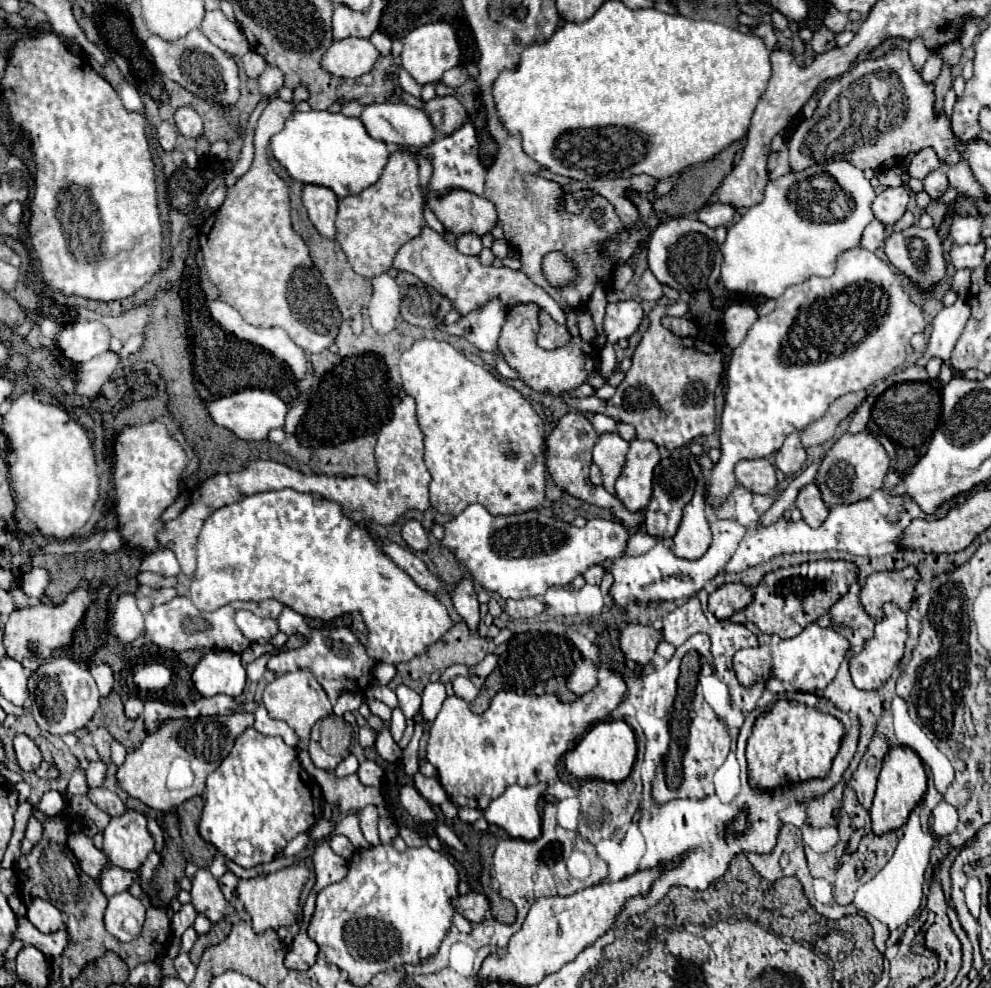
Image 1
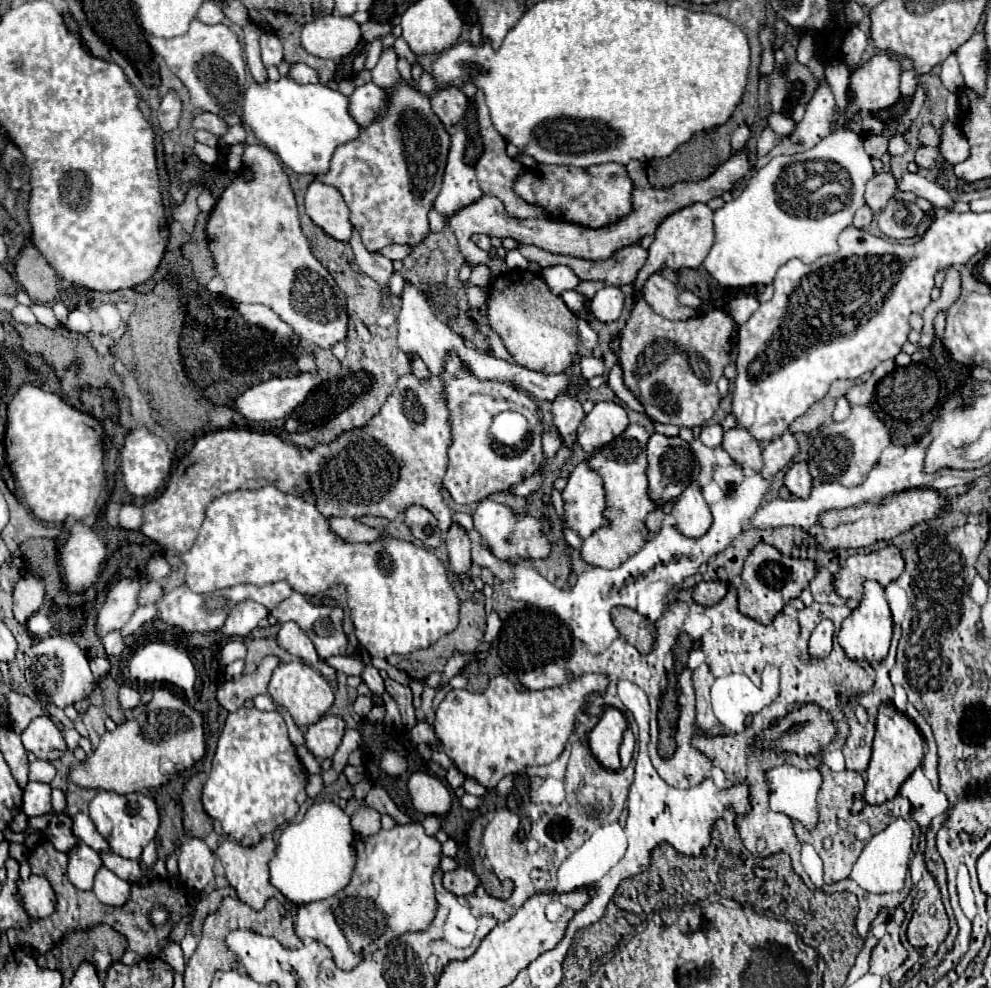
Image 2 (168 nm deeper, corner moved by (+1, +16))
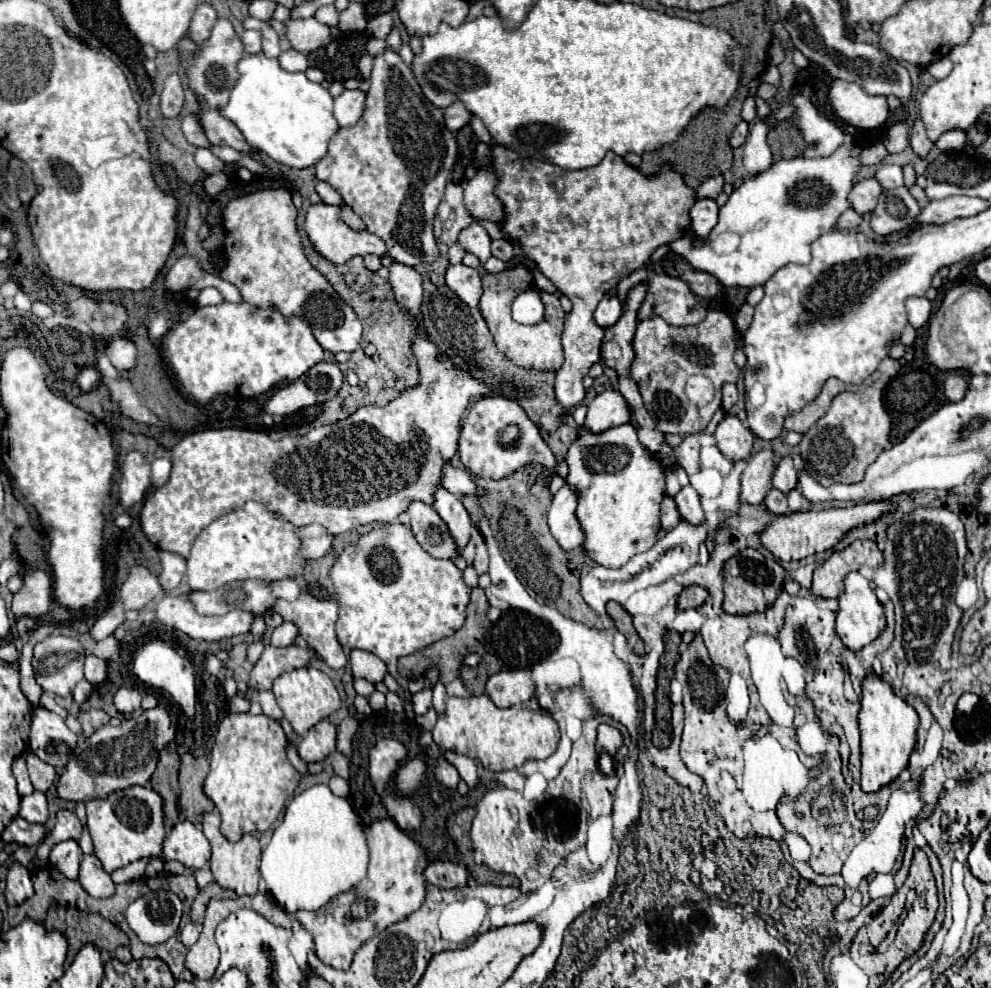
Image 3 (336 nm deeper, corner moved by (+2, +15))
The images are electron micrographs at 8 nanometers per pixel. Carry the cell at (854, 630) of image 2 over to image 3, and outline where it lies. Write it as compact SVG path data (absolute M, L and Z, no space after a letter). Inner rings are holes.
M859 571L849 573L845 577L845 591L839 597L839 611L837 611L837 635L839 635L839 639L843 641L843 645L847 649L859 651L865 645L869 645L871 641L875 641L885 631L885 627L887 627L885 611L883 611L883 605L879 603L877 595L871 587L871 581L865 575L861 575Z

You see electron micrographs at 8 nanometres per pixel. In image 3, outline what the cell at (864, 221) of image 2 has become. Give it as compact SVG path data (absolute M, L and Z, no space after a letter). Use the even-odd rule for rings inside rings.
M847 209L837 221L837 229L855 229L861 225L861 221L863 221L863 217L855 209Z

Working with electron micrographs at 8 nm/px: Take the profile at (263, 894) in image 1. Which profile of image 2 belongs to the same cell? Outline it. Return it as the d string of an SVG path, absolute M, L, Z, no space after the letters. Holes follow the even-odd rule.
M226 838L226 840L220 840L218 848L214 850L218 860L224 866L224 876L228 880L228 884L238 892L238 898L244 900L246 904L250 904L254 910L262 910L268 898L278 896L278 890L270 884L270 876L268 876L268 862L274 854L274 848L276 848L276 842L270 838L264 838L250 848L240 846L238 842Z

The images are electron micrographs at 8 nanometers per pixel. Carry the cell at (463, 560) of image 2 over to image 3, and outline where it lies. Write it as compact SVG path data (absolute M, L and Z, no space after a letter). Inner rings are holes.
M439 487L437 493L435 493L435 503L433 503L433 509L439 513L439 517L447 523L449 531L451 531L451 537L455 539L455 545L457 549L463 549L469 539L471 539L471 529L473 529L473 523L469 519L469 513L467 509L463 507L461 499L457 499L453 493L449 493L447 489Z

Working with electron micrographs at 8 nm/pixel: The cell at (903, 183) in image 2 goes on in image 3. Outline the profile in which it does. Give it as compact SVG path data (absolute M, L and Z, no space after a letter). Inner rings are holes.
M883 165L875 177L883 185L883 189L887 189L887 191L903 185L903 169L899 165Z

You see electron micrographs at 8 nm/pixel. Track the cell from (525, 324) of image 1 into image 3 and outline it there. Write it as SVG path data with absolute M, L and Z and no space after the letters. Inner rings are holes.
M525 267L505 269L501 273L485 273L483 275L483 297L479 301L479 309L487 321L487 327L495 339L499 351L503 351L515 365L525 369L537 371L557 371L563 365L563 347L561 347L561 333L565 311L559 299L551 293L541 291L541 301L545 305L543 321L537 325L521 325L511 319L511 303L517 295L529 291L533 287L533 277Z

